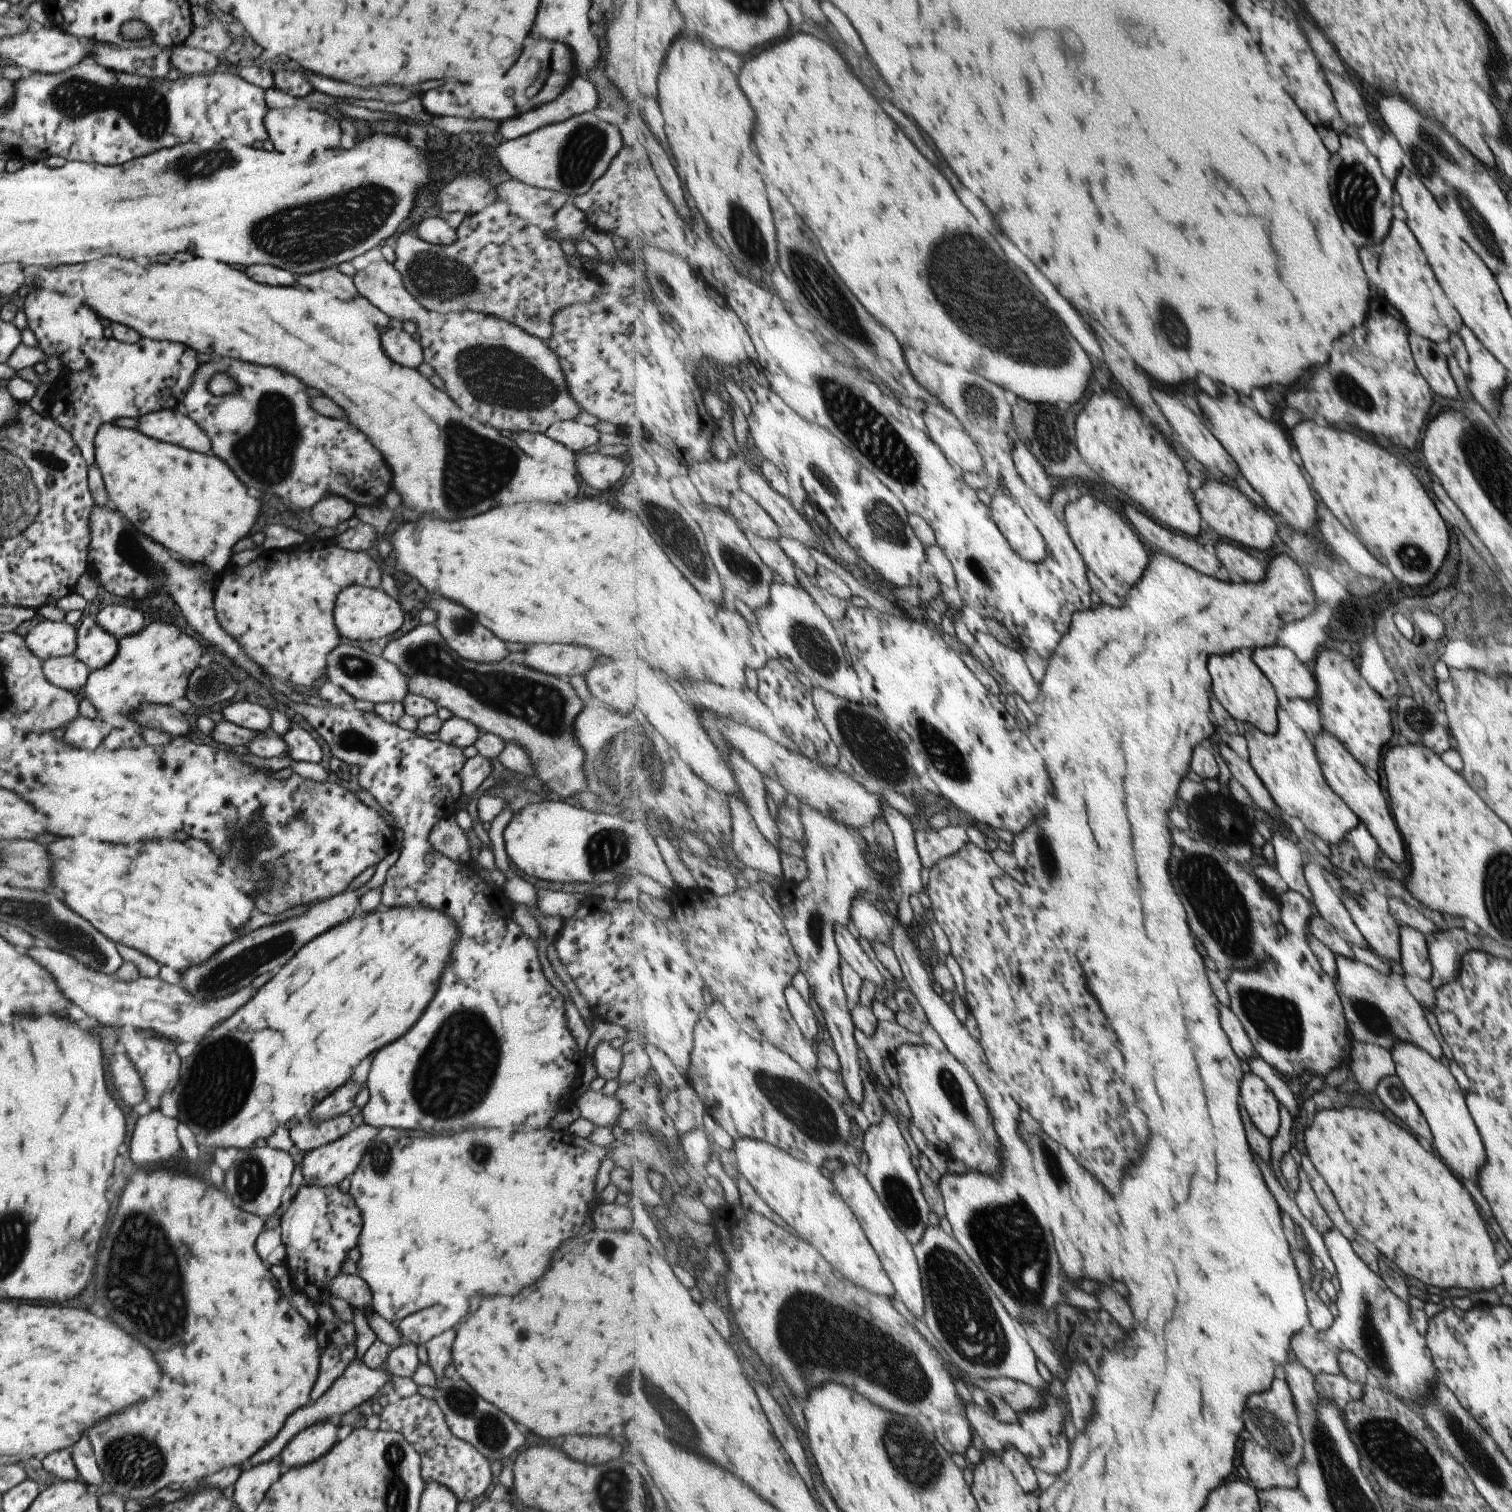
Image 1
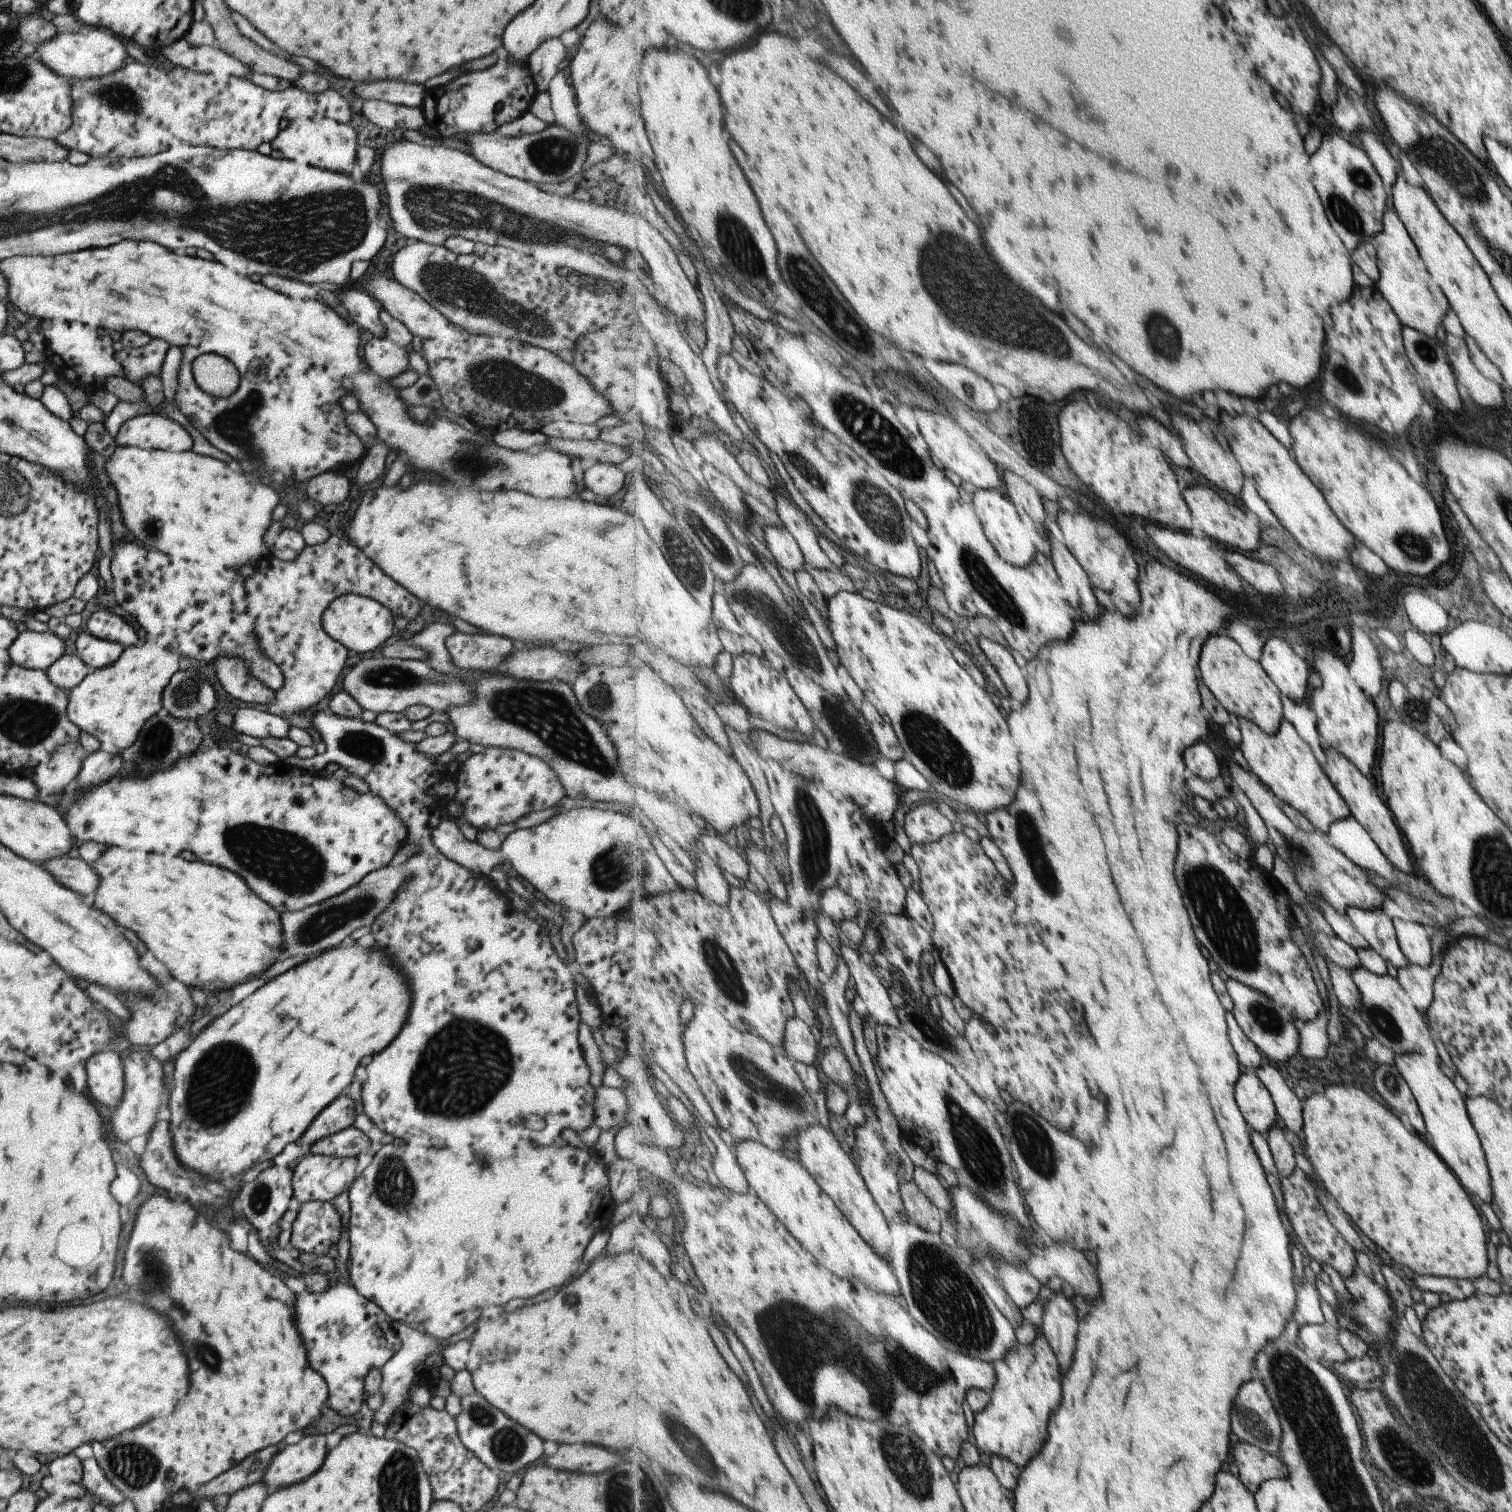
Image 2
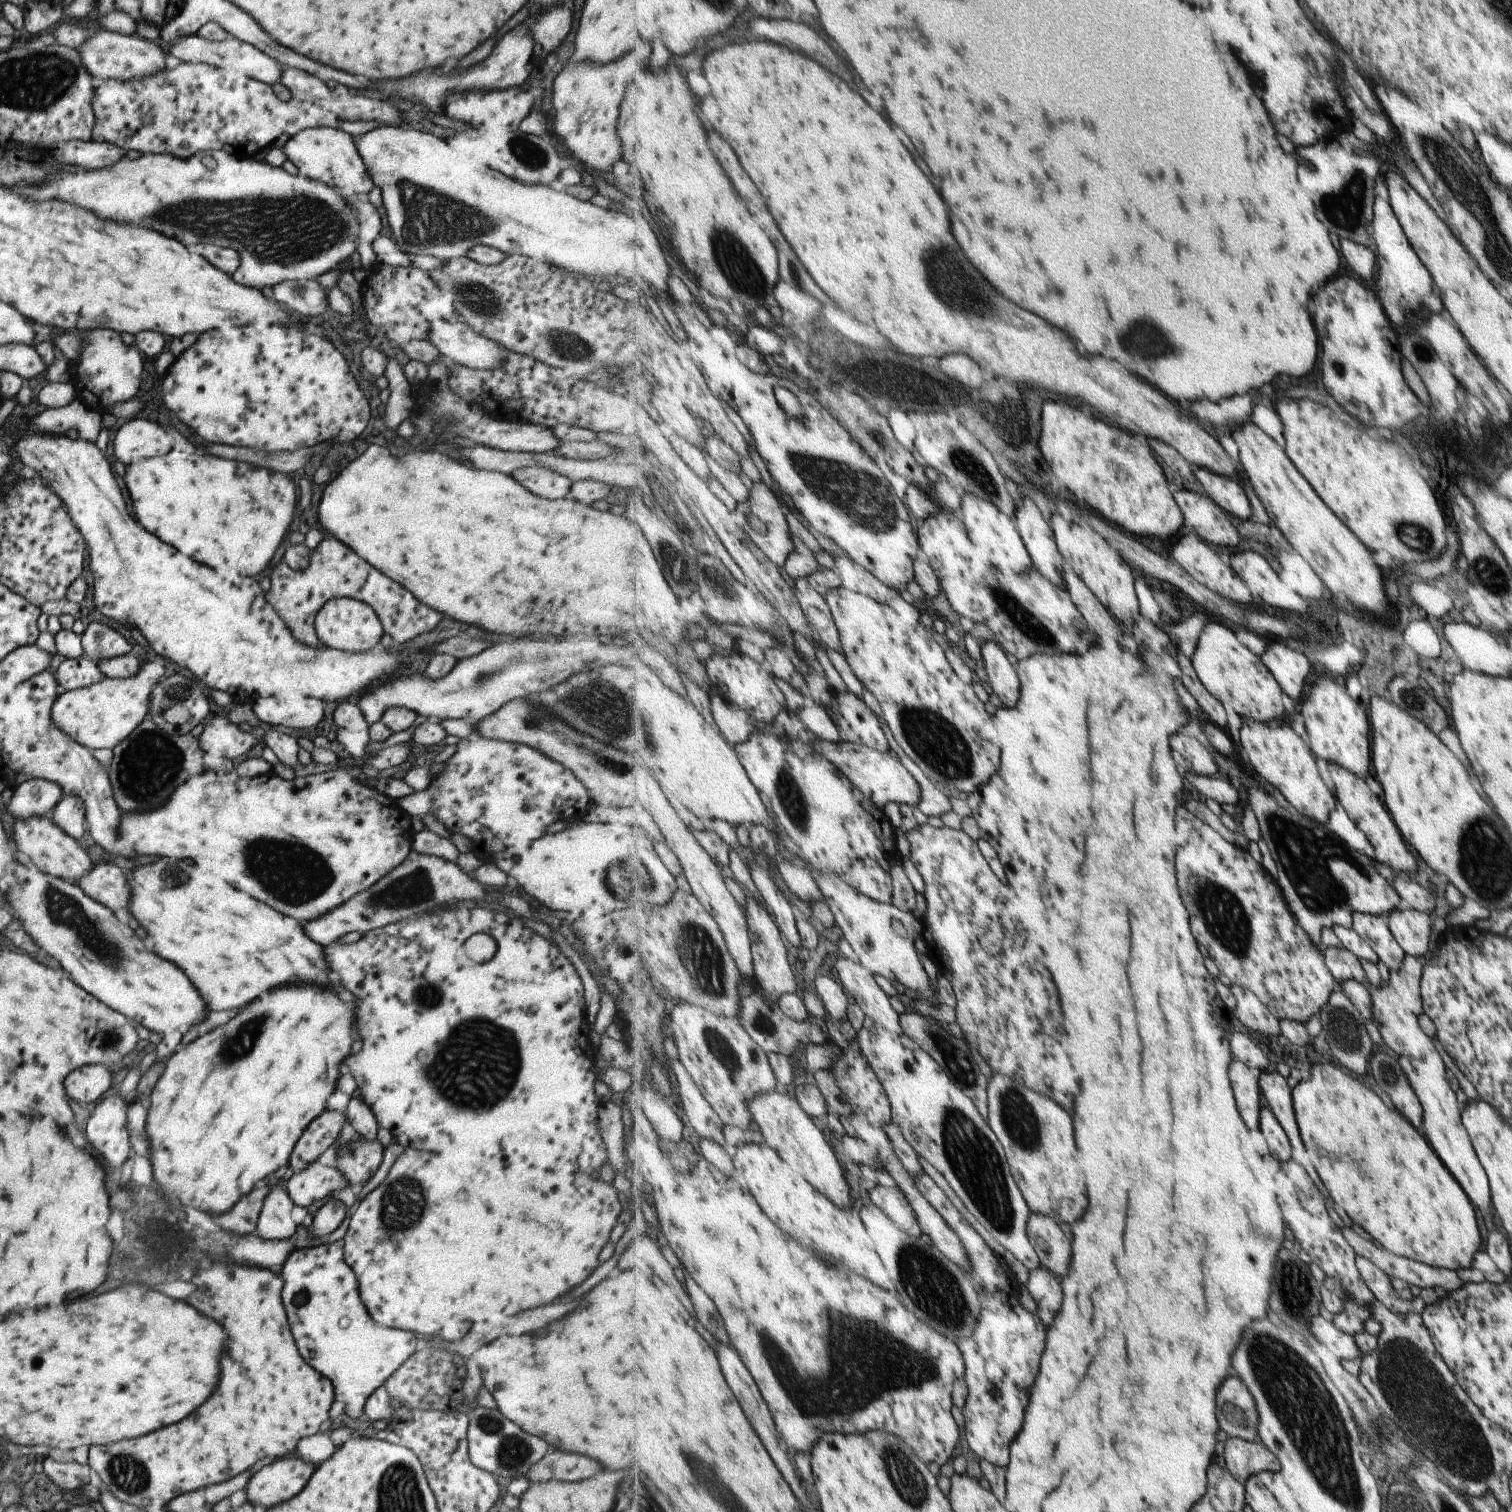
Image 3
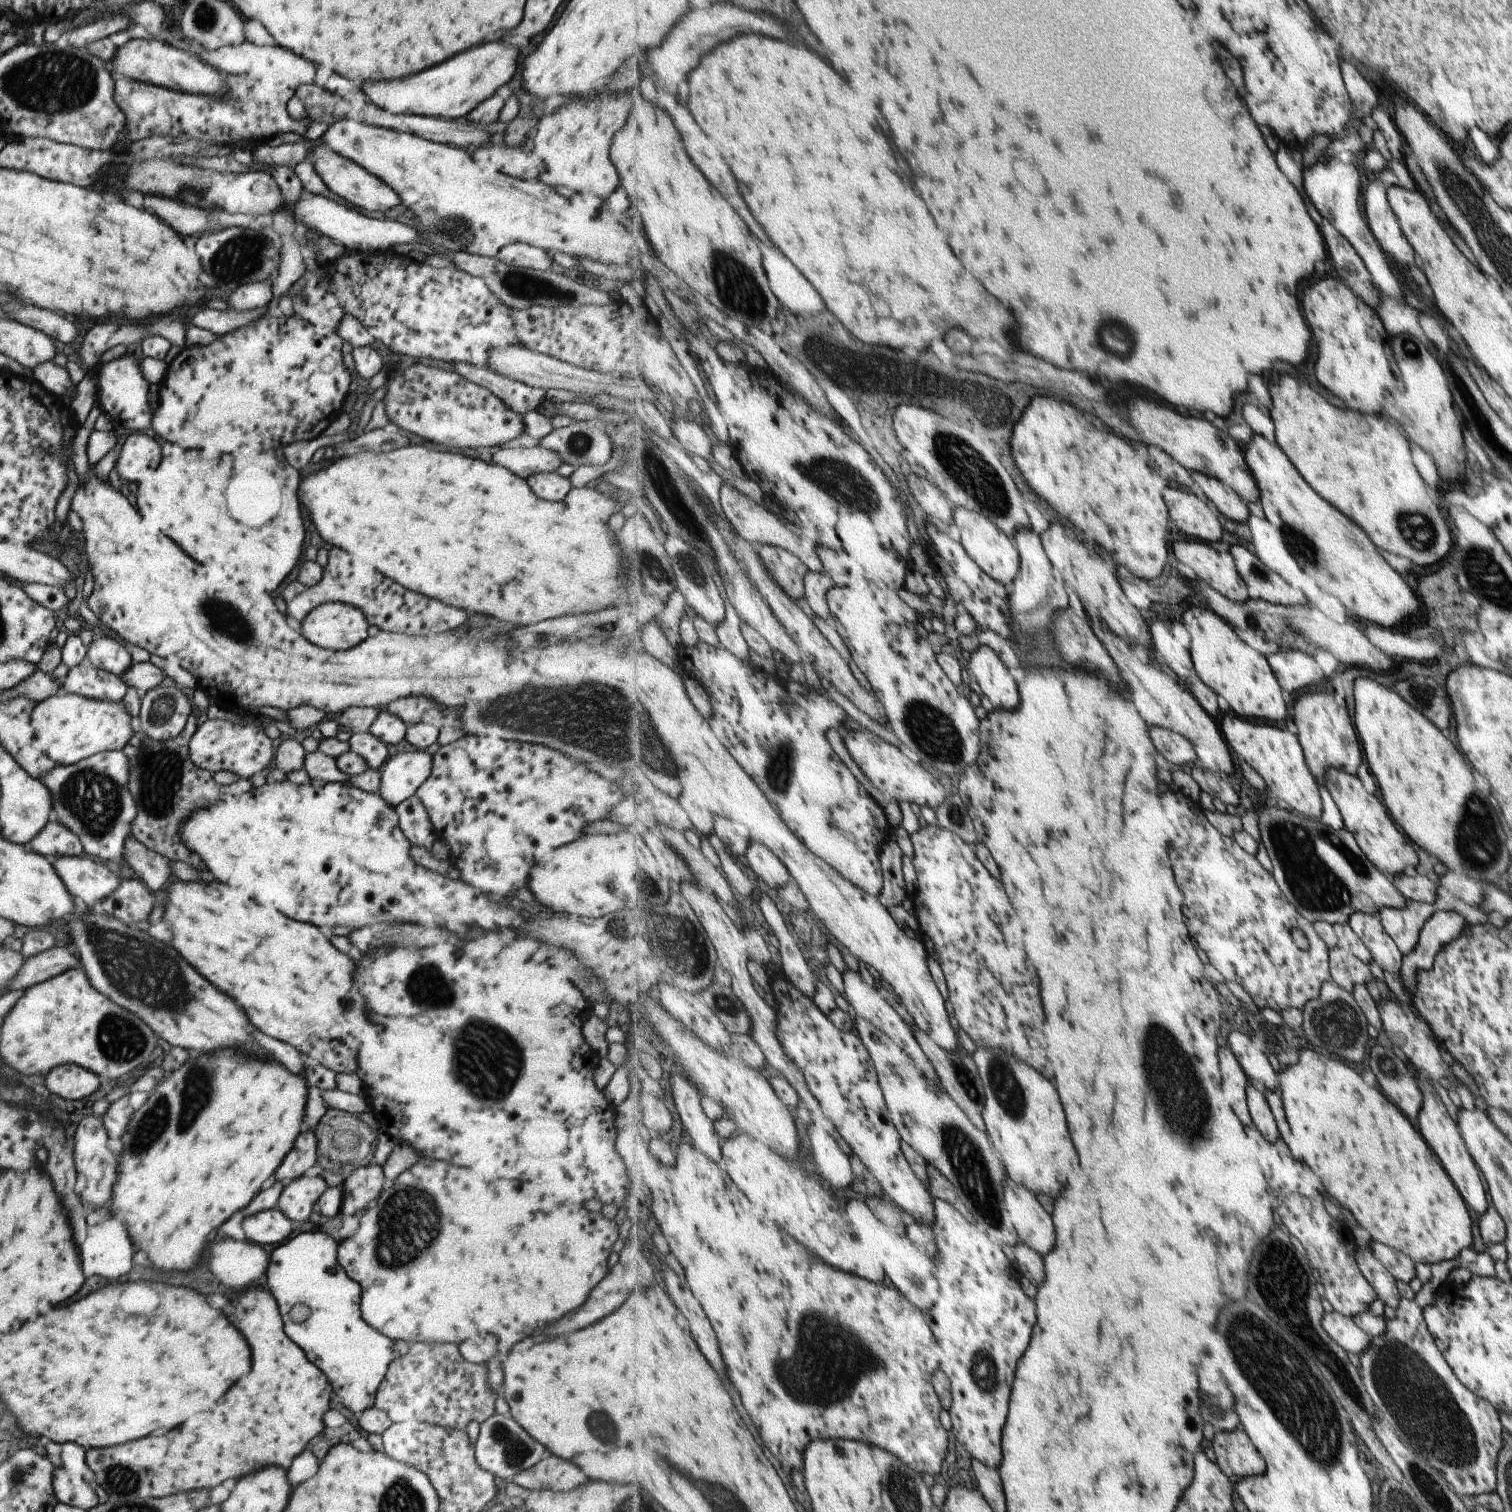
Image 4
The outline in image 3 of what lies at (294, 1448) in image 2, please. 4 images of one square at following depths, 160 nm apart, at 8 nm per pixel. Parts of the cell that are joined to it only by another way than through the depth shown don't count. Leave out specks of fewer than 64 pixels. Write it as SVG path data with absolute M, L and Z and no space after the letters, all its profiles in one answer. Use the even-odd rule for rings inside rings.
M301 1458L275 1460L257 1470L249 1480L245 1501L249 1501L258 1511L285 1502L305 1486L313 1470L315 1466L303 1462Z

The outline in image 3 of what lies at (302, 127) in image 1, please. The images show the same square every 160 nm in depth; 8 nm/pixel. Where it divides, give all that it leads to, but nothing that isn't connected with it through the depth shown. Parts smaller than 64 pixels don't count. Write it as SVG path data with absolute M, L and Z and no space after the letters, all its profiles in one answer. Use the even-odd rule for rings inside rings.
M309 127L304 128L300 132L296 132L295 136L291 136L287 142L286 138L283 138L283 142L275 142L272 147L279 148L285 155L285 159L290 160L293 166L297 168L297 174L303 174L303 178L311 179L317 182L322 182L330 187L339 189L344 196L352 194L367 194L374 184L369 178L365 168L361 166L361 157L355 150L355 144L351 140L351 135L343 131L343 129L336 129L331 127Z

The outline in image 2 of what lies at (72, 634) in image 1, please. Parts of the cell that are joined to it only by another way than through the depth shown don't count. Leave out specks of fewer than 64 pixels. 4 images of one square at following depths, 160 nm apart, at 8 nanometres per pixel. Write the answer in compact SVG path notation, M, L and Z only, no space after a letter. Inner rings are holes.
M19 632L16 640L9 646L9 662L29 670L47 671L47 668L58 660L65 650L61 638L49 632Z

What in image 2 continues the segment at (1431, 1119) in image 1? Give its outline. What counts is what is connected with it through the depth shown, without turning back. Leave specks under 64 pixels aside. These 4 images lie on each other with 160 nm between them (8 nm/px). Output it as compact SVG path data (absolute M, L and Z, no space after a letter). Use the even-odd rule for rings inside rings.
M1399 1054L1394 1056L1393 1065L1408 1086L1425 1126L1425 1137L1429 1140L1431 1148L1437 1151L1439 1158L1449 1166L1449 1170L1457 1176L1461 1186L1481 1202L1491 1200L1489 1176L1485 1155L1482 1152L1478 1134L1473 1128L1469 1115L1465 1114L1463 1096L1455 1090L1451 1080L1439 1070L1439 1066L1431 1059L1421 1054Z

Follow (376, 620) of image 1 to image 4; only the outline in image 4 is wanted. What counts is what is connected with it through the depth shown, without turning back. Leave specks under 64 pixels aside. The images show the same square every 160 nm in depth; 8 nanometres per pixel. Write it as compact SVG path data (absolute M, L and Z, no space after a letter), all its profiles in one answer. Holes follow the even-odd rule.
M342 602L323 603L310 610L298 624L300 633L315 646L344 651L367 636L365 615L356 606Z

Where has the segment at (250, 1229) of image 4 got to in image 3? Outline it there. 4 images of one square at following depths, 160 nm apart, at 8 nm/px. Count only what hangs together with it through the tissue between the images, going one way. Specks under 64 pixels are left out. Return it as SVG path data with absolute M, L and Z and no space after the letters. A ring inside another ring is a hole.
M281 1181L269 1188L263 1198L261 1210L256 1220L254 1234L269 1240L285 1240L295 1232L295 1223L291 1219L294 1202L289 1198Z

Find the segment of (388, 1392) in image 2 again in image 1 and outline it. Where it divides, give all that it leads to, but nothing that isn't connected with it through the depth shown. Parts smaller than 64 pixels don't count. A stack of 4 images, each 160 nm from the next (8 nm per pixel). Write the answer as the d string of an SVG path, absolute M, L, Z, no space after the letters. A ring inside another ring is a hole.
M353 1358L353 1360L345 1366L345 1370L341 1372L341 1376L327 1388L327 1392L323 1392L313 1404L295 1410L295 1412L285 1420L285 1424L283 1424L283 1428L279 1430L279 1434L277 1434L267 1446L263 1446L263 1450L259 1450L255 1456L251 1456L251 1462L249 1462L249 1464L255 1466L255 1464L261 1464L261 1462L269 1462L269 1460L275 1458L275 1456L283 1450L283 1446L285 1446L299 1430L303 1430L305 1426L311 1426L311 1424L315 1424L315 1422L319 1422L319 1420L329 1421L329 1418L331 1418L331 1420L338 1420L343 1414L352 1409L356 1409L357 1406L371 1397L373 1398L376 1392L383 1392L383 1386L386 1383L391 1383L391 1378L393 1378L393 1374L389 1374L389 1370L387 1370L387 1372L388 1375L386 1376L382 1370L369 1370L361 1360Z

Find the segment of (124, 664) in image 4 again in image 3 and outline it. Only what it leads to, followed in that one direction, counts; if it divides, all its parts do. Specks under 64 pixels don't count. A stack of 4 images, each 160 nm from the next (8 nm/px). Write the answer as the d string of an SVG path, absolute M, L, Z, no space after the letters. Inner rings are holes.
M91 621L80 634L83 656L97 662L99 659L113 658L127 654L131 645L113 628Z

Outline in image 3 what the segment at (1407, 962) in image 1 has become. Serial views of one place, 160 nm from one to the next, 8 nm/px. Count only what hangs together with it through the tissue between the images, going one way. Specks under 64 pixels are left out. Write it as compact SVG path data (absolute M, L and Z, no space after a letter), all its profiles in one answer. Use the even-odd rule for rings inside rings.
M1410 909L1403 912L1395 910L1386 915L1386 923L1389 932L1395 939L1395 942L1397 942L1397 944L1401 947L1401 950L1405 955L1411 955L1412 957L1420 960L1428 958L1430 948L1430 932L1432 931L1430 914L1431 913L1422 913Z

